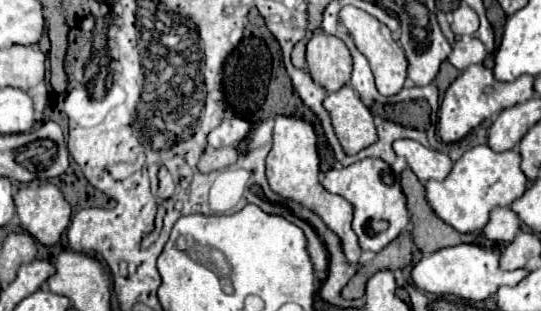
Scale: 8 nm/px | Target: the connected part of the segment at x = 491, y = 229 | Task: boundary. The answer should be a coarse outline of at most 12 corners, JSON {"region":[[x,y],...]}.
{"region":[[495,208],[481,234],[511,242],[521,222],[511,208]]}

